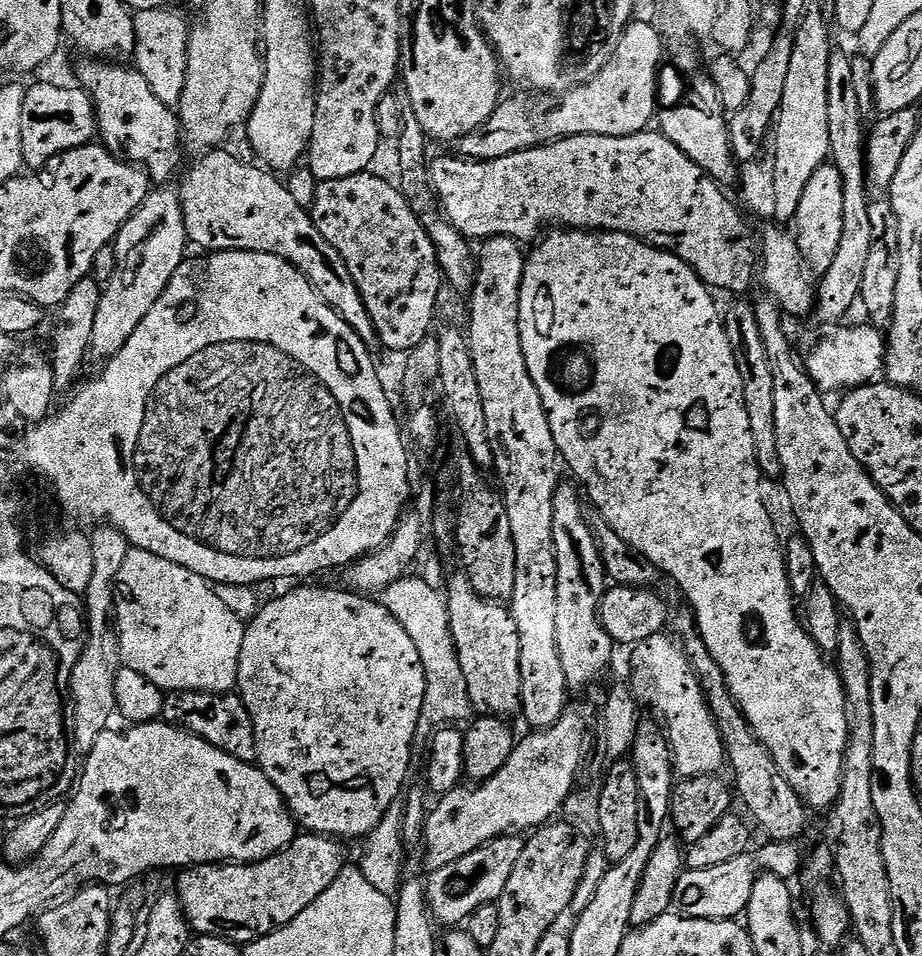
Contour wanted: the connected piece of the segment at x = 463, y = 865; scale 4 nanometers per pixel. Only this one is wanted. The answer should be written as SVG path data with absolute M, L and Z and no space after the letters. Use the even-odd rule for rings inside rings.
M520 834L498 836L483 848L466 854L466 858L458 858L450 866L442 866L431 873L426 880L428 894L428 910L437 925L460 926L467 922L478 910L487 904L496 904L502 890L506 890L506 882L514 871L514 862L524 849L525 837Z

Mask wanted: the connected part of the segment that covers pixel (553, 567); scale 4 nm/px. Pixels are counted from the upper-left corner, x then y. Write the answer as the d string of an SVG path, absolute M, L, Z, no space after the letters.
M494 236L490 240L483 241L482 247L478 252L478 273L474 285L475 291L478 293L484 292L493 284L493 288L489 292L484 292L480 296L473 295L470 300L470 319L466 325L466 337L468 339L469 350L472 351L474 370L477 371L478 387L481 390L482 405L486 414L486 430L490 434L490 442L492 443L492 453L496 459L494 469L495 475L500 475L499 487L502 489L504 505L510 514L510 530L514 538L514 554L516 555L516 569L514 570L514 590L510 597L510 611L514 618L514 626L518 626L518 642L520 643L520 665L522 666L522 694L520 695L520 706L522 709L522 717L529 724L529 729L539 730L541 728L552 728L562 718L564 709L570 703L570 689L566 682L566 670L562 668L562 658L558 654L558 629L557 629L557 611L558 611L558 558L554 550L554 498L556 491L562 487L560 480L560 468L562 472L562 457L558 446L554 442L554 434L550 430L550 422L548 421L550 412L542 402L540 391L536 385L536 380L530 378L530 370L526 366L526 358L522 350L522 342L518 335L520 329L520 291L523 288L523 278L526 265L526 252L521 241L515 240L513 236Z

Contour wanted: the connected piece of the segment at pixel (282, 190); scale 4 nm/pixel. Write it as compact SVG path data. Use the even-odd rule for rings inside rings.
M213 150L201 155L197 159L200 161L185 174L184 185L179 185L189 241L209 253L265 252L290 262L364 341L375 341L376 327L346 262L322 238L309 209L294 202L283 179L263 167L243 164L238 157L224 151Z

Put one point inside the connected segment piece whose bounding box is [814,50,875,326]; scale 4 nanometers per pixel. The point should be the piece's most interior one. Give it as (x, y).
(840, 291)

